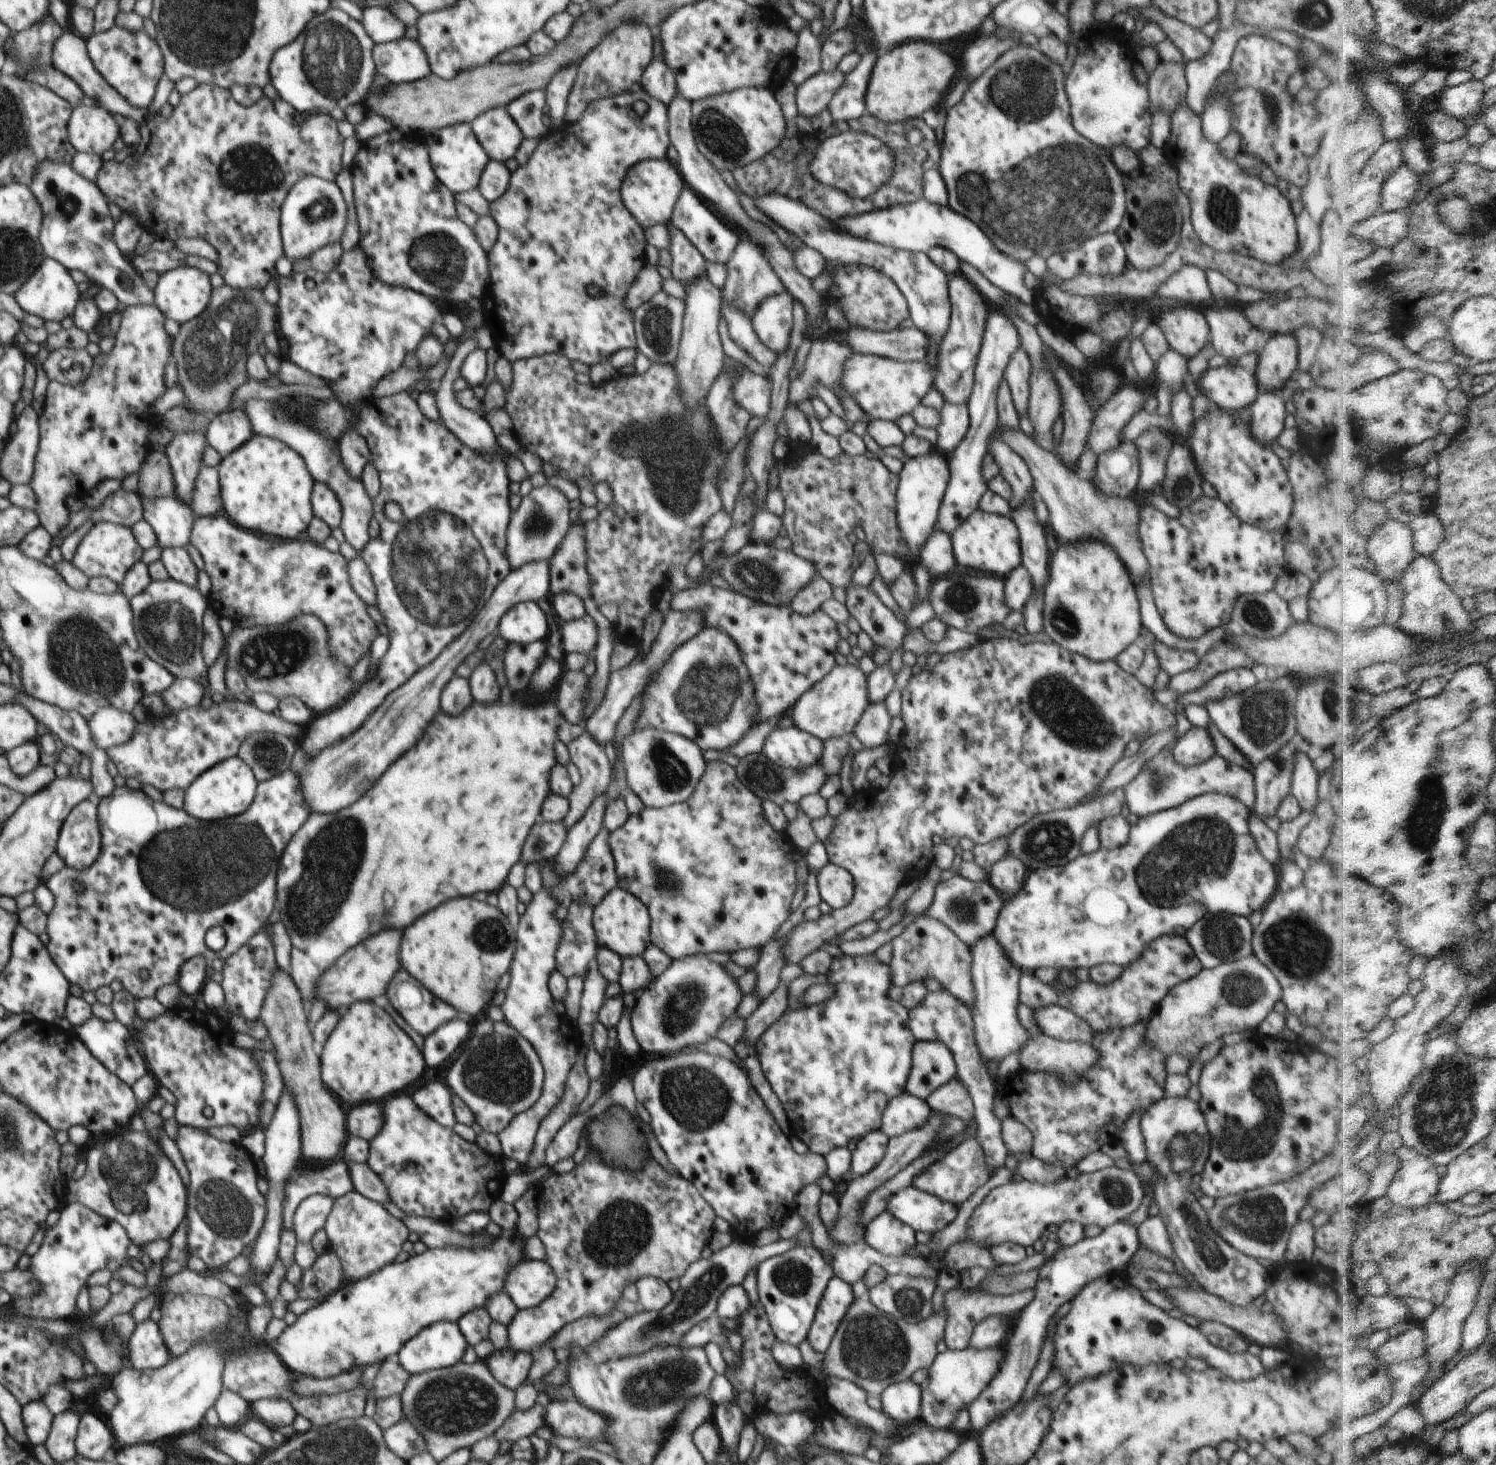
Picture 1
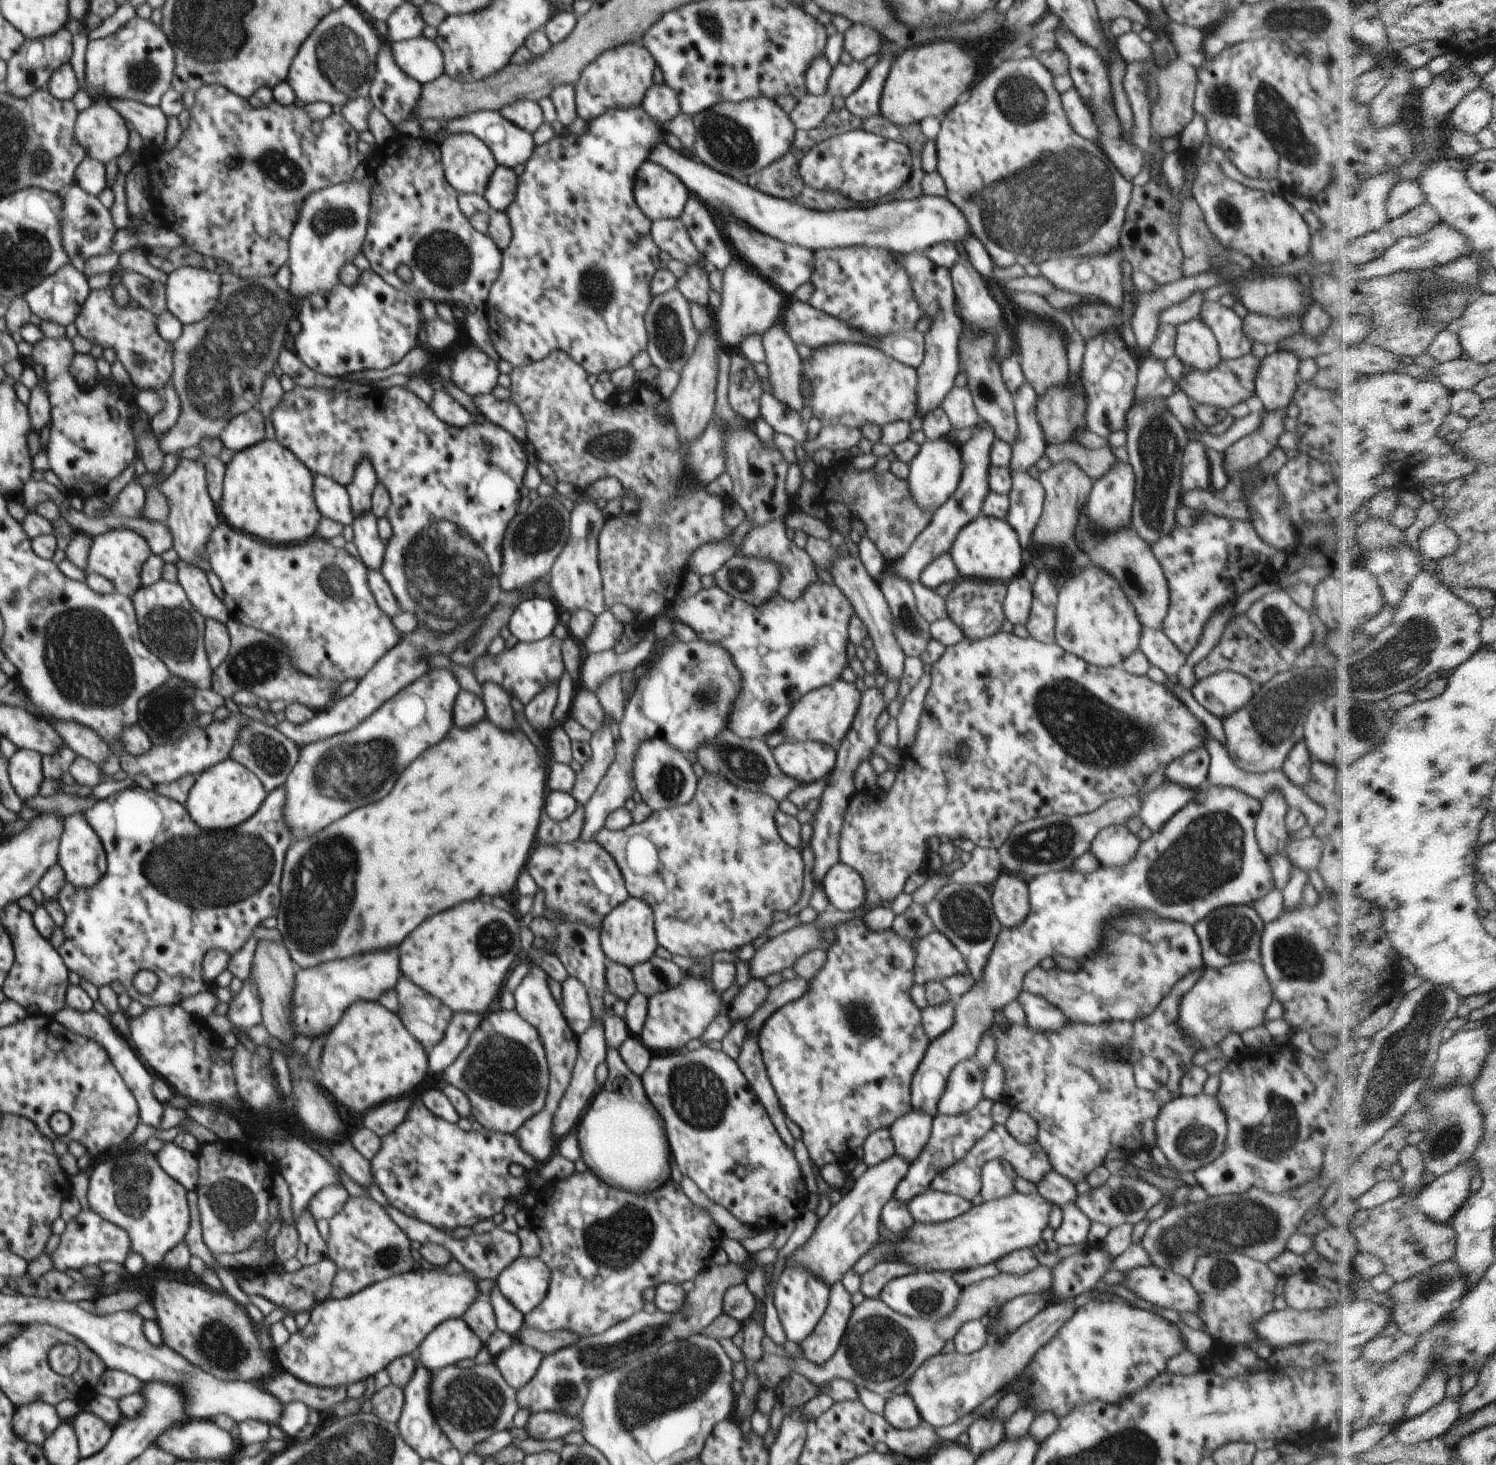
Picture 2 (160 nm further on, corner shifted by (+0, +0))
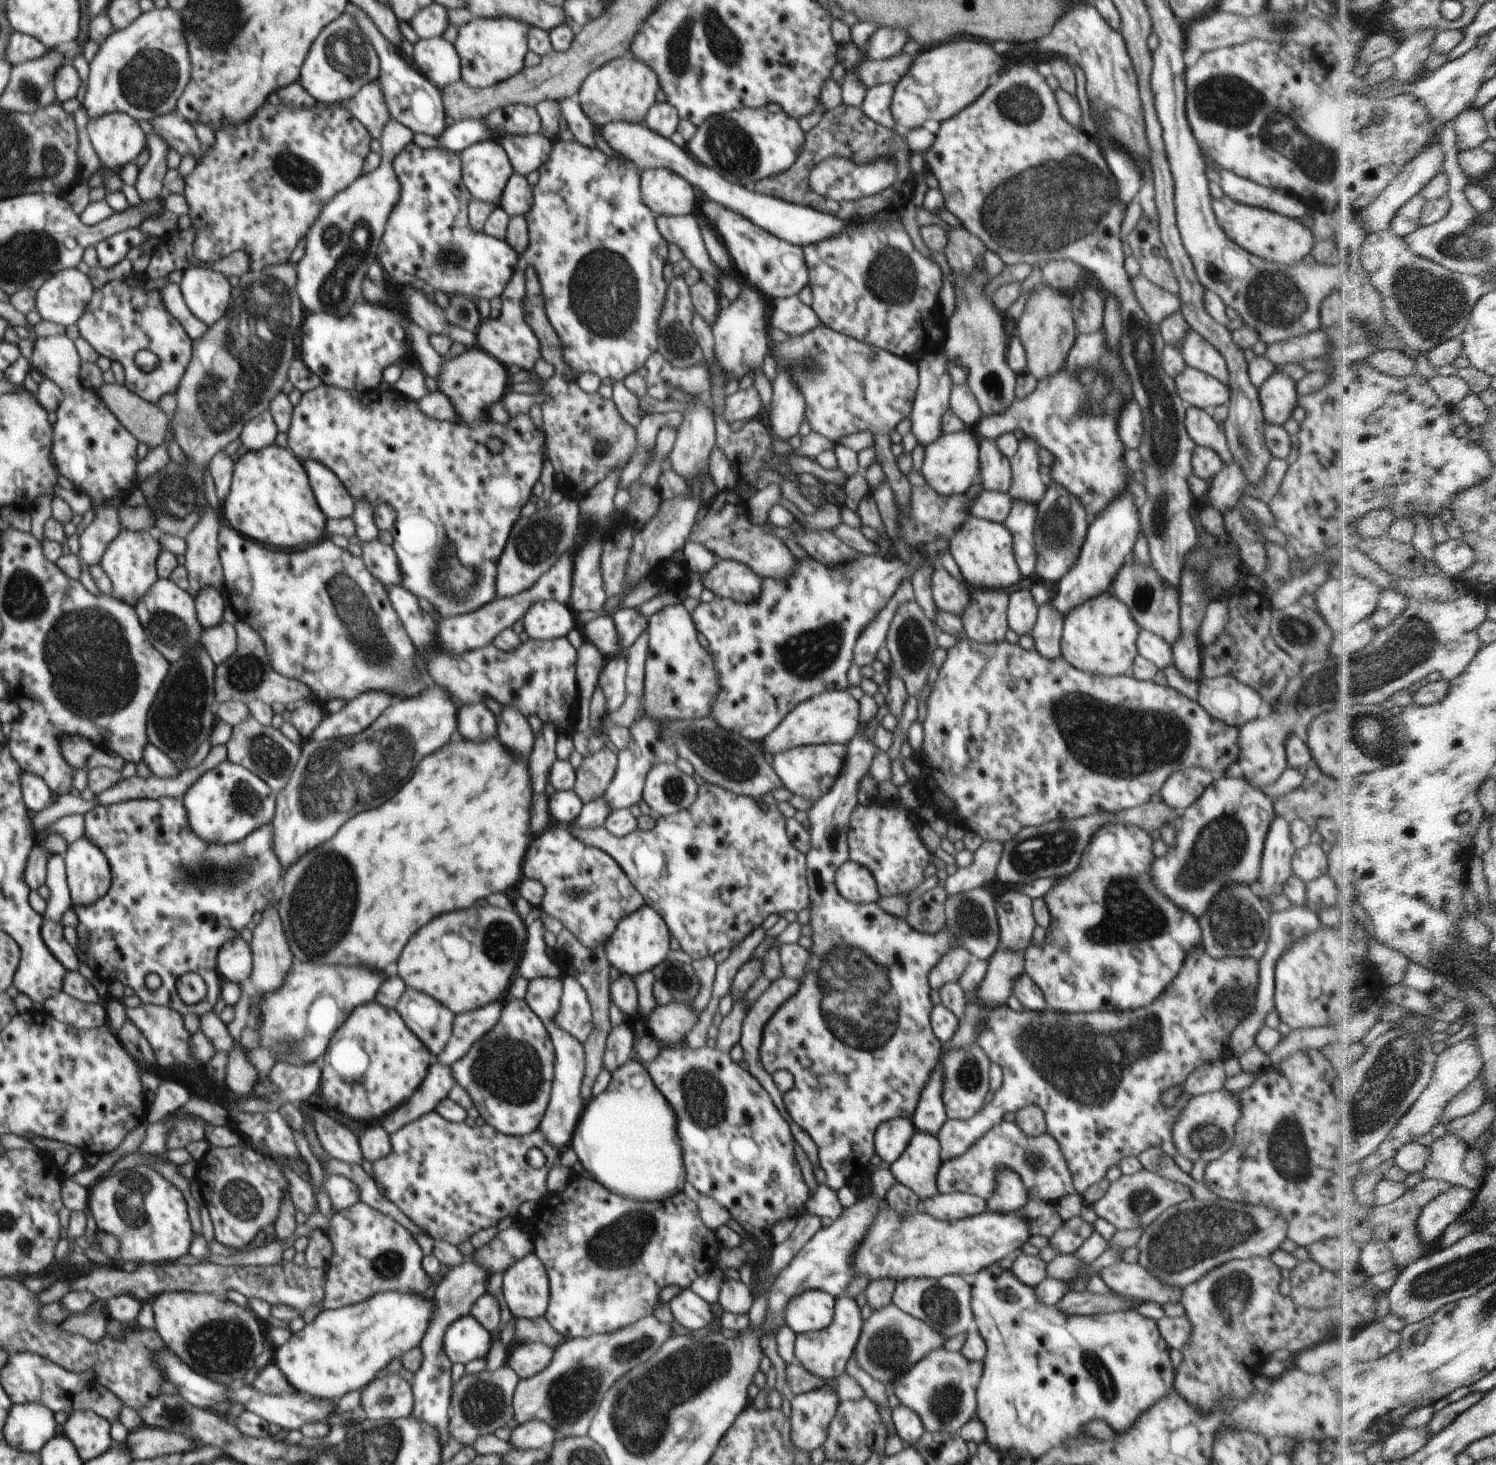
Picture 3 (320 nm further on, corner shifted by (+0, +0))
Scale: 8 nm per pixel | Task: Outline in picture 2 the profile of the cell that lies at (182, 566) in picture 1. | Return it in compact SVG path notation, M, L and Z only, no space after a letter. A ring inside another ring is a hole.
M180 560L177 562L178 580L182 585L192 606L205 618L214 619L226 624L229 621L229 612L210 587L206 572Z

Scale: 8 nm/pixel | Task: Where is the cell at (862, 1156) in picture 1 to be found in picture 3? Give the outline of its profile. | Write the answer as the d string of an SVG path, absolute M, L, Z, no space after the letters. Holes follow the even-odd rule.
M896 1117L879 1124L875 1132L875 1151L880 1161L892 1164L898 1160L915 1132L911 1117Z

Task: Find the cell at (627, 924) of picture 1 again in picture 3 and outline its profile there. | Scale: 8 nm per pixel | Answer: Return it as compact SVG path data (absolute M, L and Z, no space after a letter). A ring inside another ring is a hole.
M644 906L635 913L625 916L614 934L607 940L605 951L612 968L623 974L635 977L651 971L668 958L671 934L665 920L652 907Z

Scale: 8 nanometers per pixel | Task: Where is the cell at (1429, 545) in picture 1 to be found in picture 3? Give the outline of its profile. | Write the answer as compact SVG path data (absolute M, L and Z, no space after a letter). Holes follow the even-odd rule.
M1450 539L1435 547L1435 560L1449 577L1462 577L1478 560L1477 550L1466 540Z

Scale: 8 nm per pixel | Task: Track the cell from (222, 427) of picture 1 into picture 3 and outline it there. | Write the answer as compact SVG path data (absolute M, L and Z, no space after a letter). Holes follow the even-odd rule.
M268 410L244 424L239 438L243 446L248 447L250 450L258 450L274 445L278 432L272 413Z

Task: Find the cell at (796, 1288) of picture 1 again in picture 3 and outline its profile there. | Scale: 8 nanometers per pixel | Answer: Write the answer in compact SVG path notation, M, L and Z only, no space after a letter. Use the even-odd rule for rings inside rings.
M809 1290L787 1304L785 1321L796 1334L822 1330L833 1321L835 1297L828 1290Z

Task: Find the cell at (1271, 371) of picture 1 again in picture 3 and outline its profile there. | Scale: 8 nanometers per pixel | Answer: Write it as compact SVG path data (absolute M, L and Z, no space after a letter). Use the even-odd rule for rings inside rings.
M1272 373L1259 388L1259 399L1262 405L1266 424L1281 426L1290 418L1297 404L1297 393L1293 381L1286 374Z

